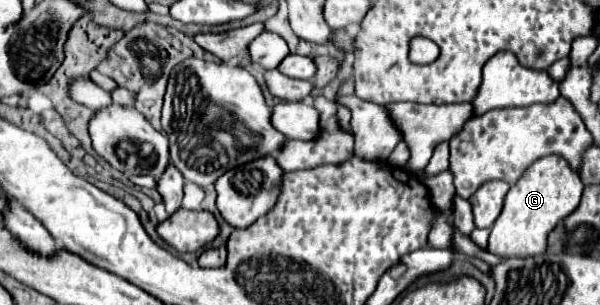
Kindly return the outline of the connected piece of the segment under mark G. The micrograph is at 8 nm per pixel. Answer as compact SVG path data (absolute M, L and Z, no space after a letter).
M544 157L542 161L536 161L518 185L514 185L504 201L504 209L498 217L498 221L492 227L490 239L488 239L488 251L502 257L502 259L512 259L512 257L536 257L546 253L548 249L548 235L554 231L554 227L564 221L580 203L584 185L562 161L562 157Z

